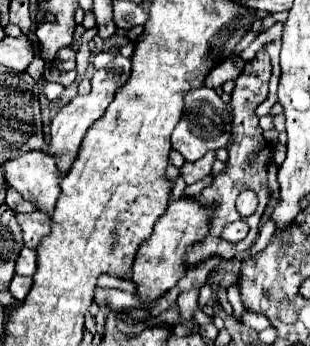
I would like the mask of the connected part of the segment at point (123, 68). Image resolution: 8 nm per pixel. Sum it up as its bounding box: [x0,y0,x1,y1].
[49,56,131,172]

